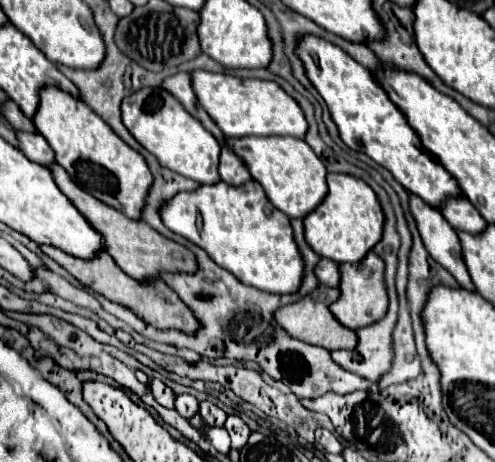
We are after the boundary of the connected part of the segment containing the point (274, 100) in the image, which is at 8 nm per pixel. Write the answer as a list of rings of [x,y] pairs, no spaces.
[[[194,71],[192,85],[200,105],[208,111],[226,137],[290,135],[302,139],[308,131],[308,123],[300,105],[276,81],[238,79],[224,73]]]

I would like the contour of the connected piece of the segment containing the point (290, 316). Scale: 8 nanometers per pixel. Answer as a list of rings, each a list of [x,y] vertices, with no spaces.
[[[320,285],[310,297],[304,297],[302,301],[298,303],[292,303],[292,305],[286,305],[282,309],[276,311],[276,319],[278,323],[296,339],[300,341],[306,341],[306,343],[312,343],[312,345],[318,345],[318,347],[324,347],[328,351],[336,351],[336,349],[354,349],[356,347],[356,331],[340,325],[336,321],[336,317],[332,317],[330,313],[330,305],[340,297],[340,289],[338,287],[326,287],[326,285]]]

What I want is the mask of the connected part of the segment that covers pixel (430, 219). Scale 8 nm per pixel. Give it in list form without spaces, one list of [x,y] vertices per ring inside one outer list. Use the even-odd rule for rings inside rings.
[[[410,195],[410,211],[418,223],[418,231],[422,235],[422,241],[428,249],[428,253],[454,275],[454,279],[460,283],[462,289],[476,291],[468,269],[462,259],[462,247],[456,231],[452,225],[444,219],[440,211],[430,207],[428,203],[420,201],[420,197]]]

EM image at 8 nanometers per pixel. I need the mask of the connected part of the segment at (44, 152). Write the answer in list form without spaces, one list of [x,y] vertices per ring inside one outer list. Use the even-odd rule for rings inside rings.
[[[18,131],[16,137],[20,139],[20,151],[30,161],[40,163],[40,165],[52,165],[52,163],[56,163],[52,147],[48,145],[48,141],[40,133],[24,133],[24,131]]]

